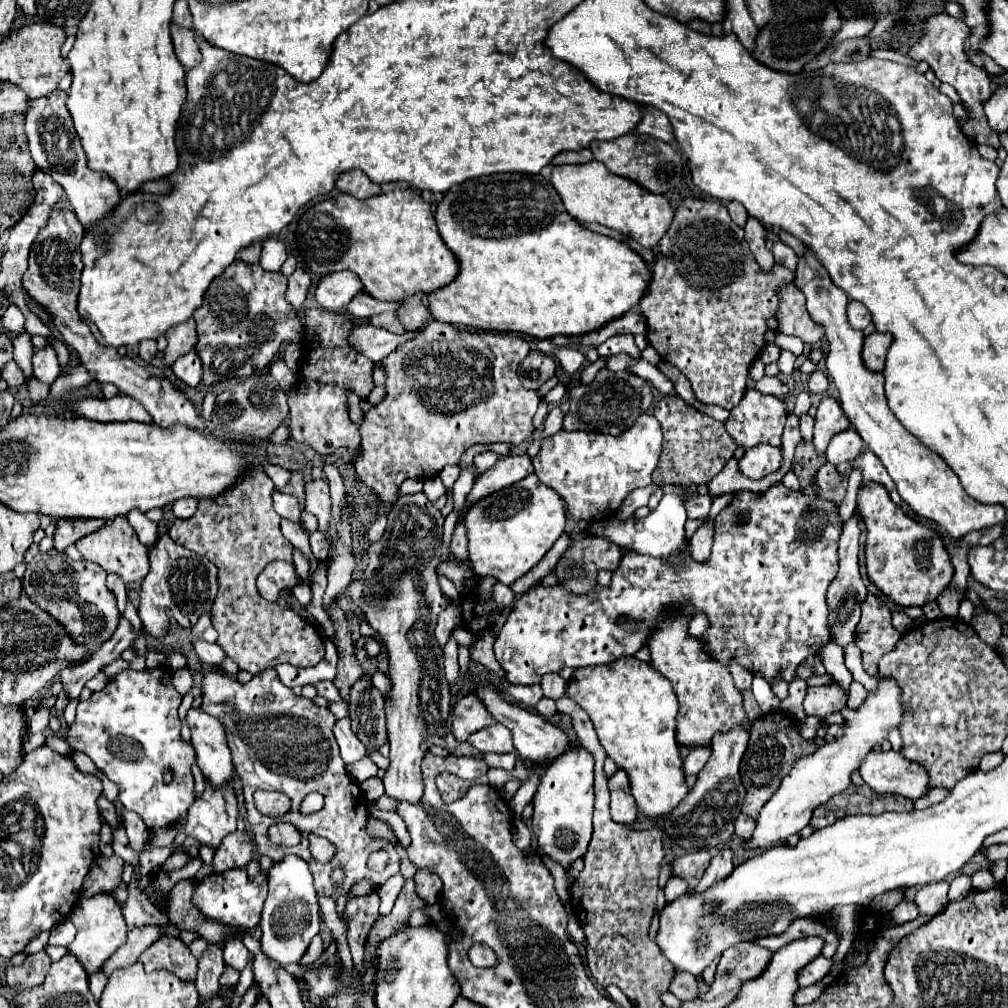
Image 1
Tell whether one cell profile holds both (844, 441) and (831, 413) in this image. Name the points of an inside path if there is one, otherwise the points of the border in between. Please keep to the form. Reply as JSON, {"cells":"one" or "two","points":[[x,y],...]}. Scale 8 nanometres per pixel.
{"cells":"two","points":[[825,453],[831,438],[835,434],[844,432],[852,427]]}

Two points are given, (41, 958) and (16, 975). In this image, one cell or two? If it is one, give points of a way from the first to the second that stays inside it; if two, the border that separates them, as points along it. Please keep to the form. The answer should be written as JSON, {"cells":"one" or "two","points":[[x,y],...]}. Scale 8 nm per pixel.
{"cells":"one","points":[[27,963]]}

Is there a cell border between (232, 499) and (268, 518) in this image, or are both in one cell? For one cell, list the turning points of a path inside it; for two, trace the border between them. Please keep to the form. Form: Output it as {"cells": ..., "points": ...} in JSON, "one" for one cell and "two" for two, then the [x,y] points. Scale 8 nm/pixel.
{"cells":"one","points":[[247,517],[254,519]]}

